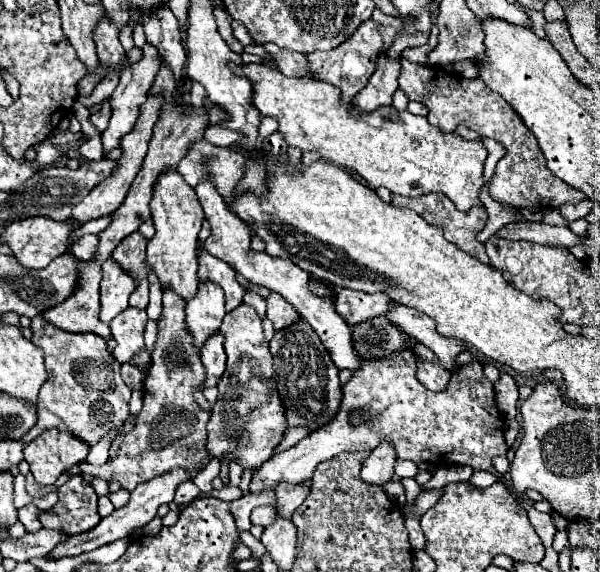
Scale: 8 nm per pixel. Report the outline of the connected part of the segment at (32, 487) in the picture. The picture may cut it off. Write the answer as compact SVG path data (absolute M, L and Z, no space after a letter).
M29 472L29 474L27 474L27 492L37 498L37 496L43 496L43 494L47 494L47 492L57 492L57 486L53 484L53 486L49 486L49 488L43 488L43 486L39 486L39 484L35 482L33 474Z

